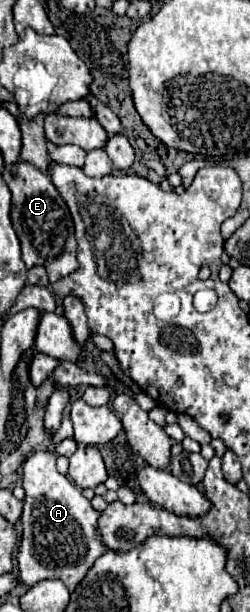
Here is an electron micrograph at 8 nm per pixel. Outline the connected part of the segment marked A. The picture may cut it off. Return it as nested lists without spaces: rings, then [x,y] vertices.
[[[35,451],[23,463],[25,501],[21,515],[23,533],[17,549],[19,581],[31,587],[41,579],[59,579],[69,591],[75,591],[107,547],[97,529],[101,511],[93,509],[81,489],[55,469],[55,459],[51,451]]]

